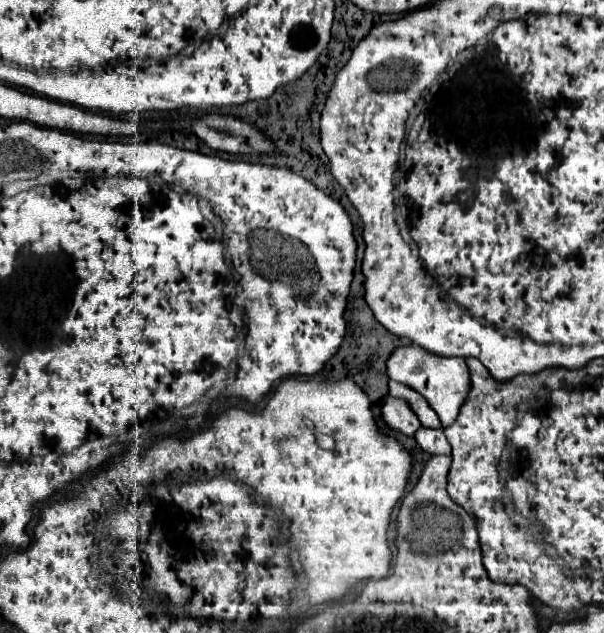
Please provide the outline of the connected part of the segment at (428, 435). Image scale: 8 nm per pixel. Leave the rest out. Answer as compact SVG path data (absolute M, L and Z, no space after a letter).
M421 427L415 433L415 441L429 455L451 455L451 445L447 443L445 433L441 429L425 429L425 427Z

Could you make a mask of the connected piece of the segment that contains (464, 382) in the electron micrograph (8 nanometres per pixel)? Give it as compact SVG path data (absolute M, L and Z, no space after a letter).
M419 345L397 347L387 359L387 375L389 379L405 383L407 387L421 393L431 405L431 409L439 415L441 427L449 427L455 421L459 407L469 393L469 369L463 357L439 357L427 353L425 349L419 349Z

